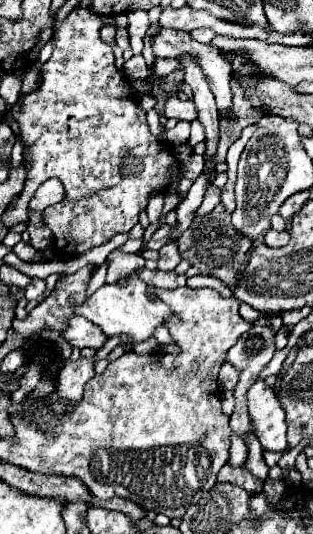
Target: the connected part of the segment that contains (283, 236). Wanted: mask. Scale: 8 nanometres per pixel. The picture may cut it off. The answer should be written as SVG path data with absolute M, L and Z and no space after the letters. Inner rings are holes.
M270 229L264 235L264 243L270 245L270 247L284 247L288 241L290 241L290 233L288 231L274 231L274 229Z

